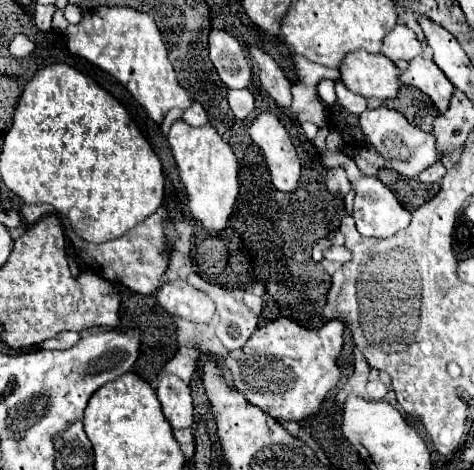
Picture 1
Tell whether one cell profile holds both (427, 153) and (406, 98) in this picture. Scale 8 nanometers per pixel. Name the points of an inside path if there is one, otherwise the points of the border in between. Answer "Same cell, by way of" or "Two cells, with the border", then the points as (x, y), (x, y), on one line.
Two cells, with the border (415, 126), (422, 127), (425, 129), (431, 129)

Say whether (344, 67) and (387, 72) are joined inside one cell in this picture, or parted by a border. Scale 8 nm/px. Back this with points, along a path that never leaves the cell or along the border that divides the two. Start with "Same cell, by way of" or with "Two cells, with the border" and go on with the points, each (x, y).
Same cell, by way of (366, 70)

